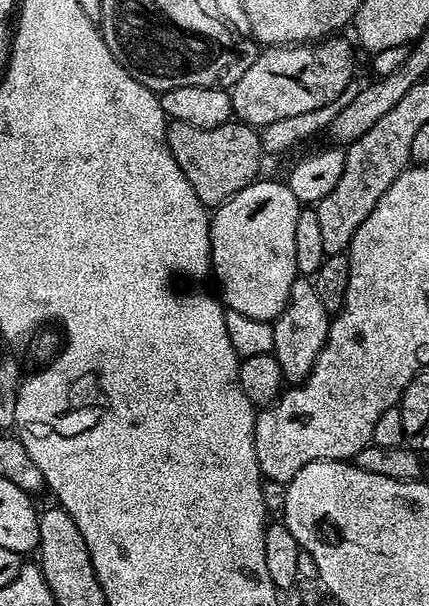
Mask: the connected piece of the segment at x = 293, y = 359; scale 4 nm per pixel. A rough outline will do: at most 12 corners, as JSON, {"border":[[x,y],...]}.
{"border":[[297,276],[272,322],[285,382],[308,378],[330,315],[315,284]]}

